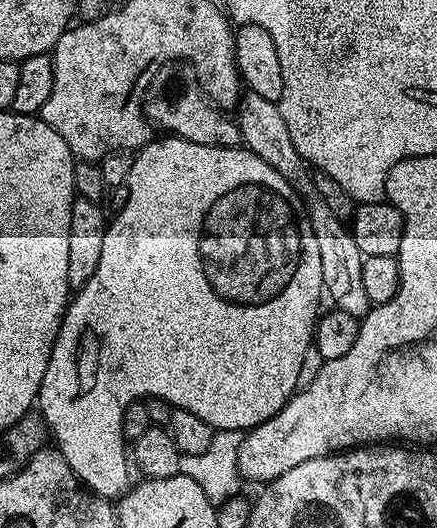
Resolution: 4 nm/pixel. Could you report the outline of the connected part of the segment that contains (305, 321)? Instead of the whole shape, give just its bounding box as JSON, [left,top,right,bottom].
[38,134,325,498]

